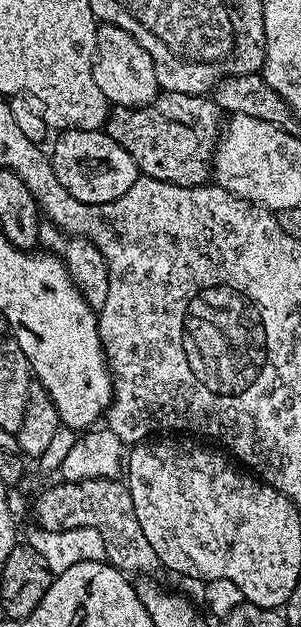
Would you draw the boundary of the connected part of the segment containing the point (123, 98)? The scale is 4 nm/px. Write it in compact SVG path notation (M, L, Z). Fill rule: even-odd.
M99 23L92 78L96 78L96 86L100 86L106 101L119 108L143 108L160 95L156 66L148 50L128 30L120 30L115 24Z

